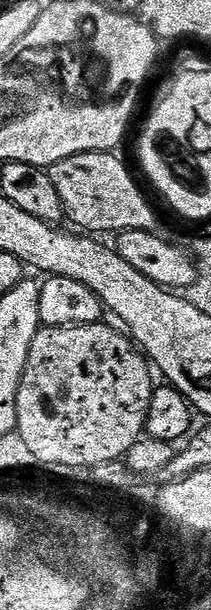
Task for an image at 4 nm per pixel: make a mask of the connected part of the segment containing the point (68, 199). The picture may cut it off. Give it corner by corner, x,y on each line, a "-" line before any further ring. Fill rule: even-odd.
79,151
47,168
54,190
62,199
67,222
73,228
84,233
157,230
155,209
148,204
135,177
118,156
106,151

